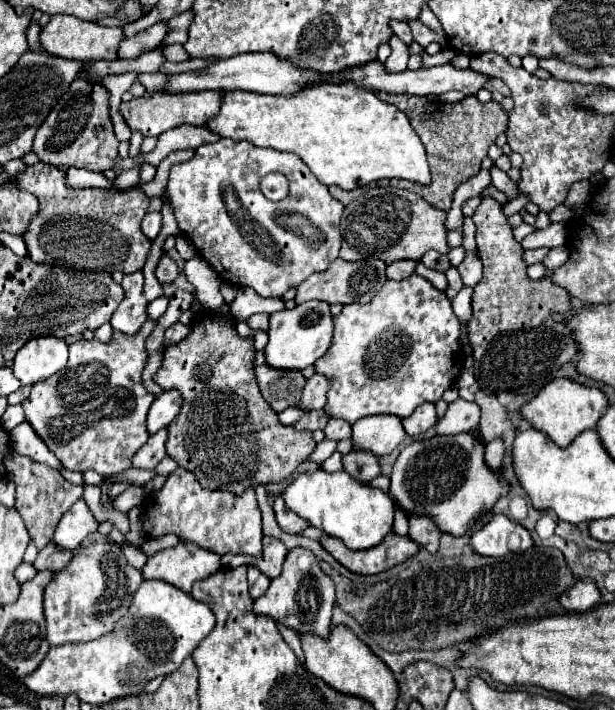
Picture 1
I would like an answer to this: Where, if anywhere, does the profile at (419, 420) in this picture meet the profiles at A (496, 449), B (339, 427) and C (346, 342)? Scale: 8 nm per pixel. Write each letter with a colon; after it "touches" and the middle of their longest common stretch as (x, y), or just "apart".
A: apart
B: apart
C: touches (416, 408)

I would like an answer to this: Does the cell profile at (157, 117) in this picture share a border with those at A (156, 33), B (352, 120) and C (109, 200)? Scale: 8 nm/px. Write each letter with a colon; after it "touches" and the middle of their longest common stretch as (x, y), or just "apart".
A: apart
B: touches (219, 108)
C: apart

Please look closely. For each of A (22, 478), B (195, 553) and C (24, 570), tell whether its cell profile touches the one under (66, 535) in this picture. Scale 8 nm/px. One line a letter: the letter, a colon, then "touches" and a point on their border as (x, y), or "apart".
A: touches (61, 517)
B: apart
C: apart

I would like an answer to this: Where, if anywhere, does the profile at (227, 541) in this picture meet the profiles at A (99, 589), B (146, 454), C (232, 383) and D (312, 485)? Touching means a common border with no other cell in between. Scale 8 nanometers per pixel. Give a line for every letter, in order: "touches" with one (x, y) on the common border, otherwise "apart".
A: apart
B: apart
C: touches (212, 489)
D: apart

